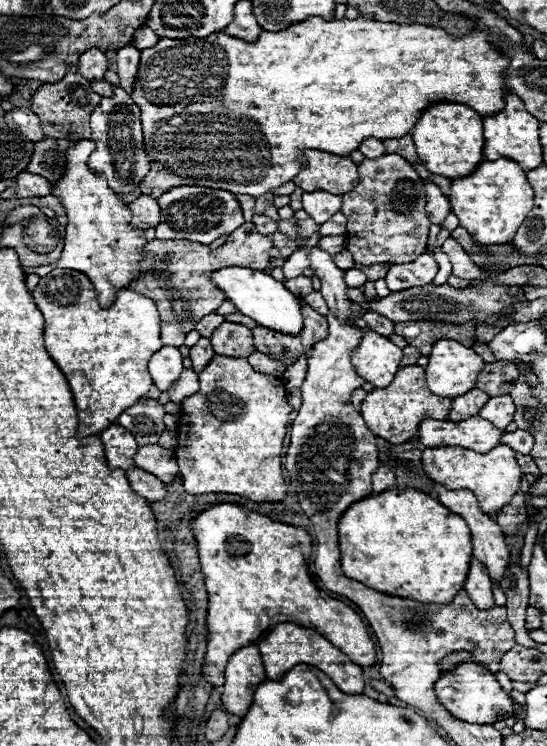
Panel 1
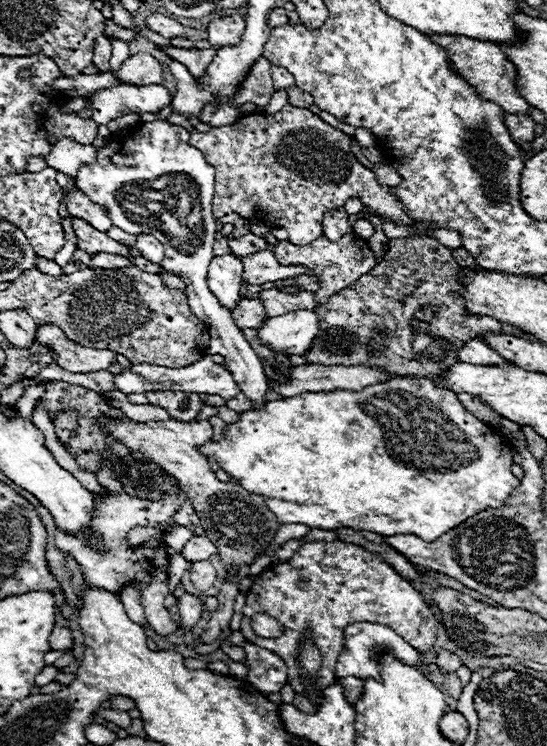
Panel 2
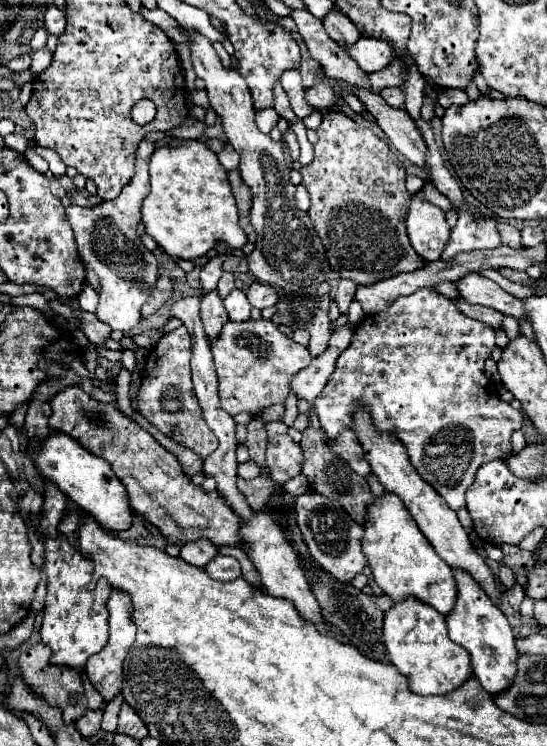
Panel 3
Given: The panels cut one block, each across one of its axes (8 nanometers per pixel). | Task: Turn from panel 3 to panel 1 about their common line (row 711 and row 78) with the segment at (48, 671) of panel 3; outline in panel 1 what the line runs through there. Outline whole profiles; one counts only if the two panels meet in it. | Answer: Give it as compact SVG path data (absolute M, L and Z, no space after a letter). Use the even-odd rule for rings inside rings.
M76 72L76 74L66 74L62 80L54 84L42 84L32 96L32 110L44 124L42 130L46 136L76 142L80 138L90 138L88 112L96 108L96 102L100 102L100 96L90 88L90 82Z

